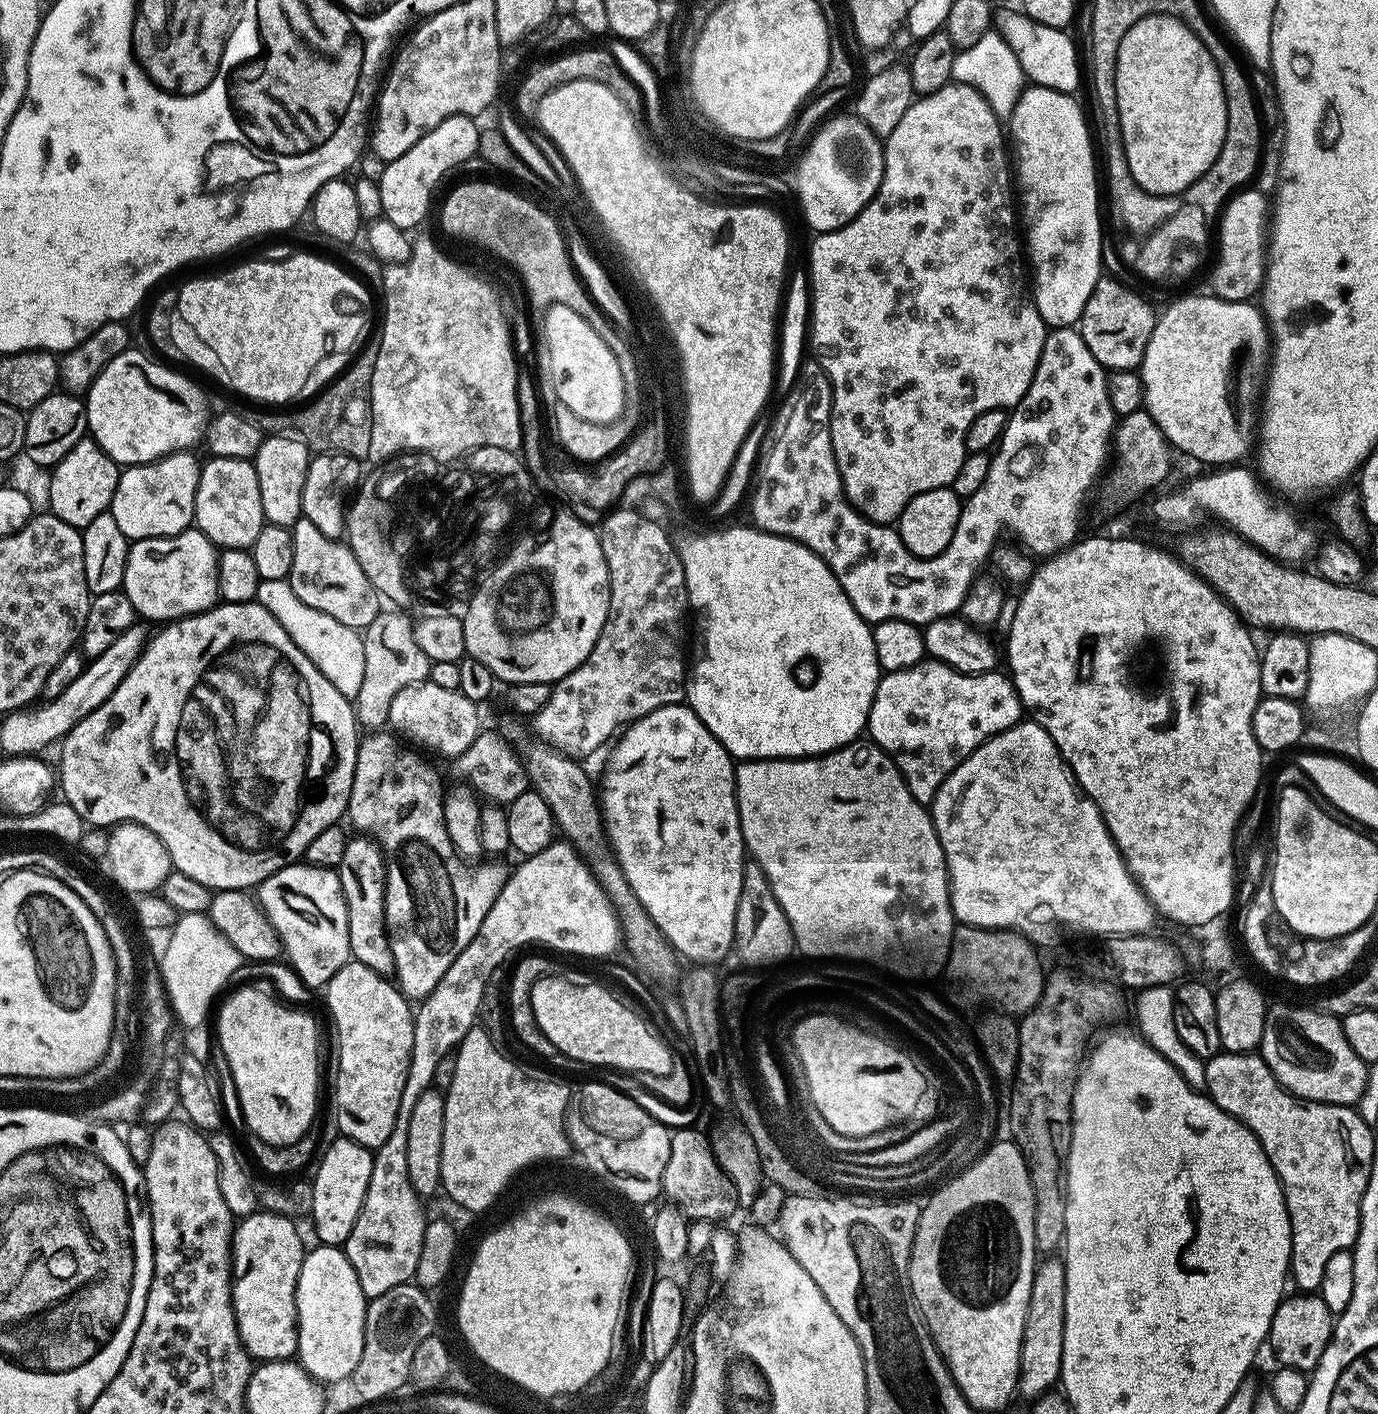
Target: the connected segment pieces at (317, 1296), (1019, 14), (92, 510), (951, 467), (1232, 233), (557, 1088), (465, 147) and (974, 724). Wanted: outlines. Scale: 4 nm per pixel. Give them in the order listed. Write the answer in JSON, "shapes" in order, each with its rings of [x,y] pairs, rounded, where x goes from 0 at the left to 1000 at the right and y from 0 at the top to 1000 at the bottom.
{"shapes":[[[[229,881],[227,885],[226,883],[221,888],[215,910],[215,936],[218,941],[216,963],[229,976],[252,977],[255,974],[257,966],[260,966],[260,960],[263,960],[266,926],[267,919],[263,915],[263,909],[260,909],[260,901],[257,901],[257,895],[254,895],[249,884],[244,881]]],[[[729,6],[726,8],[725,6],[722,9],[721,20],[735,35],[744,54],[753,62],[780,66],[780,62],[784,59],[785,40],[781,37],[781,31],[774,25],[776,23],[771,20],[756,18],[756,16],[750,16],[742,7],[735,6]]],[[[58,311],[37,332],[38,337],[35,339],[35,356],[38,359],[36,359],[37,364],[45,366],[45,369],[59,375],[65,372],[65,369],[68,369],[71,364],[81,360],[88,333],[88,329],[83,328],[69,311]]],[[[689,58],[674,68],[663,70],[657,81],[655,81],[652,89],[649,89],[649,92],[646,92],[641,100],[642,122],[639,134],[633,142],[614,160],[604,164],[594,165],[586,178],[585,192],[588,196],[588,243],[592,245],[591,251],[604,271],[602,313],[605,318],[605,327],[611,338],[612,351],[621,361],[635,371],[649,371],[655,361],[657,361],[657,358],[660,358],[666,349],[672,349],[672,347],[690,345],[702,322],[701,304],[704,304],[704,298],[707,298],[707,296],[716,290],[737,289],[745,276],[747,276],[753,253],[756,253],[756,245],[761,233],[756,222],[753,222],[753,216],[745,194],[742,167],[739,163],[739,147],[736,144],[733,107],[730,104],[729,91],[728,93],[726,89],[727,85],[716,74],[716,69],[704,60]]],[[[900,134],[888,145],[884,153],[885,179],[880,190],[879,209],[885,212],[908,213],[915,206],[919,192],[919,155],[922,144],[914,136]]],[[[351,726],[341,728],[333,741],[330,742],[329,765],[327,765],[322,777],[324,796],[321,799],[321,843],[340,857],[353,856],[365,844],[372,832],[376,831],[380,826],[414,815],[411,800],[414,772],[403,764],[388,764],[382,761],[363,743]]],[[[327,82],[324,86],[318,86],[312,95],[303,98],[292,112],[281,114],[279,122],[275,127],[278,155],[286,157],[286,160],[294,163],[300,163],[311,153],[311,146],[313,144],[313,135],[316,129],[324,123],[327,119],[339,115],[342,110],[347,108],[347,98],[349,88],[341,82]]],[[[671,465],[657,474],[642,475],[637,482],[637,488],[634,491],[634,496],[631,499],[630,513],[628,516],[632,525],[637,527],[644,535],[649,539],[660,562],[666,568],[676,569],[681,562],[685,551],[708,529],[713,528],[714,524],[723,521],[727,516],[740,511],[742,499],[734,480],[728,475],[718,475],[696,475],[689,470],[682,467]]]]}

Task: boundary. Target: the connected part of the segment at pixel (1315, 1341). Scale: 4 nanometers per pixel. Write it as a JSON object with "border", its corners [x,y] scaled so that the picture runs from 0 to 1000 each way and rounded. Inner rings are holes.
{"border":[[[956,915],[940,916],[933,916],[927,926],[925,926],[919,950],[921,954],[923,953],[927,965],[951,972],[956,966],[959,955],[962,955],[962,952],[967,948],[968,929],[964,926],[962,921]]]}

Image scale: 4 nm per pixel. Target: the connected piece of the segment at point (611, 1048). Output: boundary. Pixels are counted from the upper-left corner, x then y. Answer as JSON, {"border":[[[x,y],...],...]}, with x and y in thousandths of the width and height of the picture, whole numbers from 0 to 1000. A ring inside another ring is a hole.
{"border":[[[404,689],[394,690],[386,698],[388,720],[404,745],[421,752],[436,752],[453,760],[486,760],[488,742],[478,736],[446,702],[435,696],[417,696]]]}

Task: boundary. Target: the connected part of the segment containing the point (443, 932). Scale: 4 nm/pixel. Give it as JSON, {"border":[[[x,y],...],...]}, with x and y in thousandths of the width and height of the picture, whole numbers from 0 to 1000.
{"border":[[[270,516],[266,520],[260,528],[257,556],[254,559],[251,577],[261,588],[259,589],[272,594],[279,604],[279,651],[282,656],[283,672],[286,672],[286,693],[297,708],[304,709],[318,697],[321,689],[327,686],[327,680],[341,669],[344,661],[347,661],[347,655],[350,655],[350,649],[353,649],[356,641],[358,641],[358,635],[361,635],[370,617],[363,611],[348,611],[342,614],[340,612],[342,610],[329,601],[327,590],[324,590],[324,557],[319,555],[319,547],[284,517]]]}

